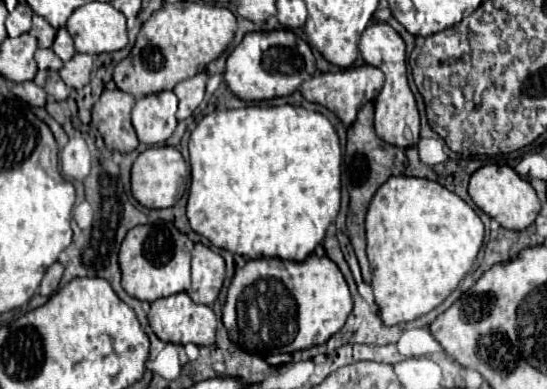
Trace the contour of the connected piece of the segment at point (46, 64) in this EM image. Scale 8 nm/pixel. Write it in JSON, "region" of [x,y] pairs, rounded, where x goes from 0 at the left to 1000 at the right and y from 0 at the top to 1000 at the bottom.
{"region":[[[68,129],[64,159],[71,180],[108,180],[115,170],[115,154],[97,129]]]}

